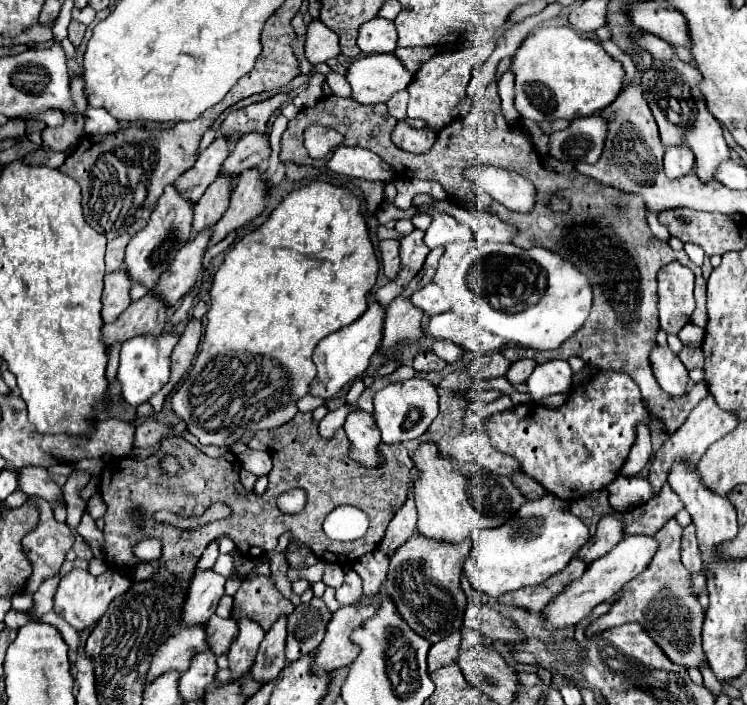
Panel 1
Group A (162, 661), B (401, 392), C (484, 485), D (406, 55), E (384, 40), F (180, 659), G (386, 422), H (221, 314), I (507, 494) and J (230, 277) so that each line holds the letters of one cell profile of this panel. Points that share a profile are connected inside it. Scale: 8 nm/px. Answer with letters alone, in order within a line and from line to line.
A F
B G
C I
D
E
H J

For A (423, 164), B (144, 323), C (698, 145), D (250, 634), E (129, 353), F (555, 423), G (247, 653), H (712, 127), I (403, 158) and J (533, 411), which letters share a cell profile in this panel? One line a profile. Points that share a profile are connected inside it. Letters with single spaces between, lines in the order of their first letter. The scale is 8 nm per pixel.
A I
B
C H
D G
E
F J

